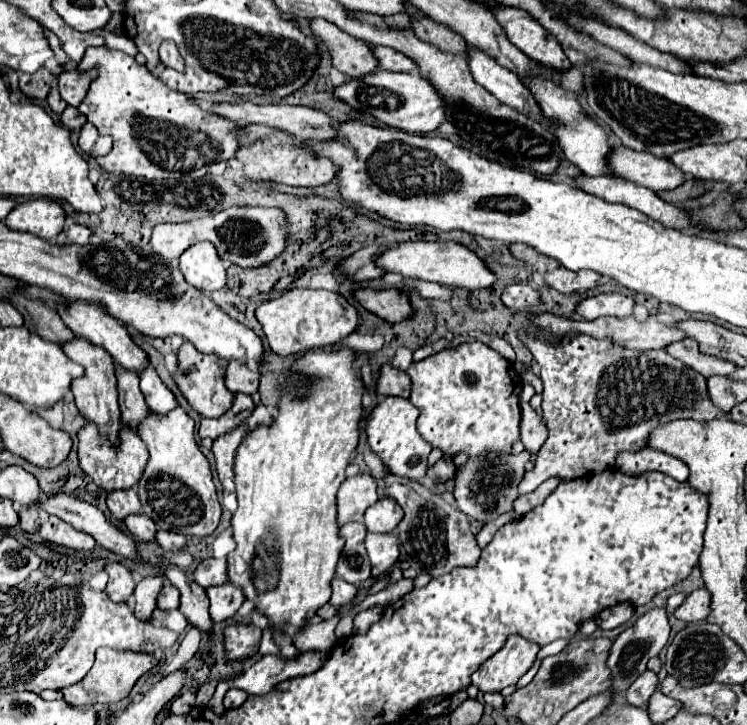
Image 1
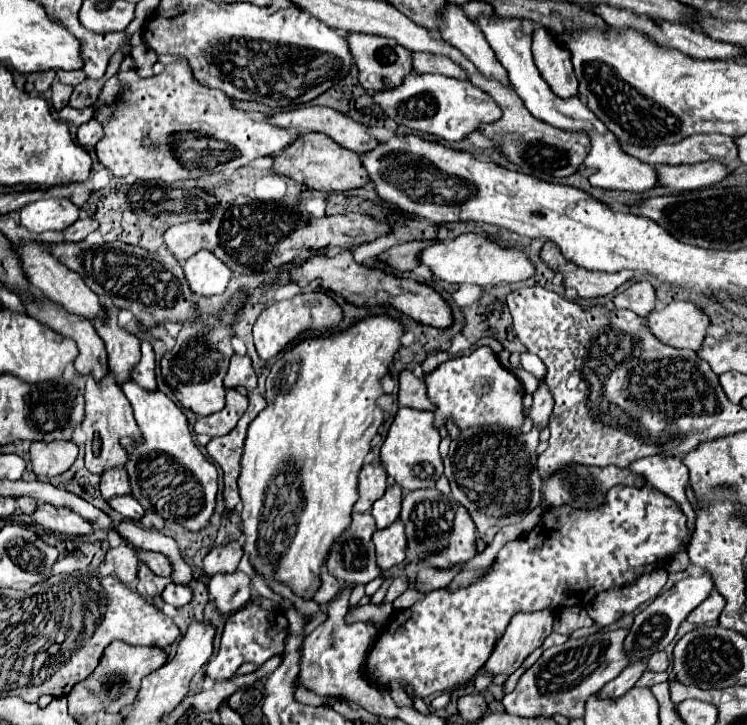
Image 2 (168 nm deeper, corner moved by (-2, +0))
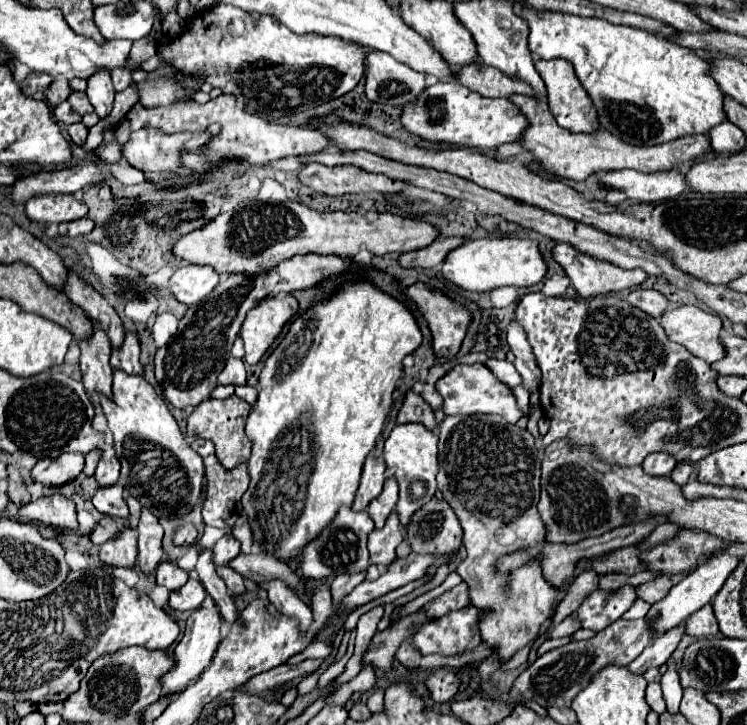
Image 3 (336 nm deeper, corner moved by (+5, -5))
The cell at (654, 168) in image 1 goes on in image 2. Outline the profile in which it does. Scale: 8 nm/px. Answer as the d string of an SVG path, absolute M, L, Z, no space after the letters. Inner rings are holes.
M718 161L696 163L696 165L656 165L658 183L672 191L680 189L700 189L712 183L722 181L728 175L728 167L720 165Z

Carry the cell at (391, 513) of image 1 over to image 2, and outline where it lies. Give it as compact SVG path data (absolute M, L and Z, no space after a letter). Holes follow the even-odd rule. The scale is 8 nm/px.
M398 485L388 487L384 497L378 499L372 507L372 515L376 519L378 529L392 525L400 517L400 503L402 503L402 489Z

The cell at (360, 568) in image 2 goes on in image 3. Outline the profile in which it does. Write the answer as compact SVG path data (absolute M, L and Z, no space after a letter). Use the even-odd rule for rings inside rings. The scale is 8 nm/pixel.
M341 506L335 514L333 522L321 530L317 538L313 538L301 550L301 574L307 580L331 580L337 574L353 574L361 572L369 566L369 550L367 550L367 536L373 530L371 516L361 510L355 512L349 506Z

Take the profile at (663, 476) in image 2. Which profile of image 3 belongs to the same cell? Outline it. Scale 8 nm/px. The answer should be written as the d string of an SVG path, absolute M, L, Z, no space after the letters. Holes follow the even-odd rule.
M653 452L643 460L643 470L651 476L669 476L671 470L675 468L675 458L665 452Z

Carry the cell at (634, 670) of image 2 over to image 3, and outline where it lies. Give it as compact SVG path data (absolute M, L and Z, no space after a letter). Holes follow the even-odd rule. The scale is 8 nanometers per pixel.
M679 624L667 630L665 634L661 634L643 650L643 654L637 660L629 664L629 670L633 670L635 674L643 674L653 666L663 666L667 658L673 654L673 650L677 648L677 644L681 642L683 634L685 634L685 624Z

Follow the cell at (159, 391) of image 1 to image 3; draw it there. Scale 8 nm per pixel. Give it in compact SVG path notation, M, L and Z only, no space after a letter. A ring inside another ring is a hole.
M125 332L123 346L111 352L111 366L125 370L127 374L143 374L143 366L139 362L139 340L133 332Z

